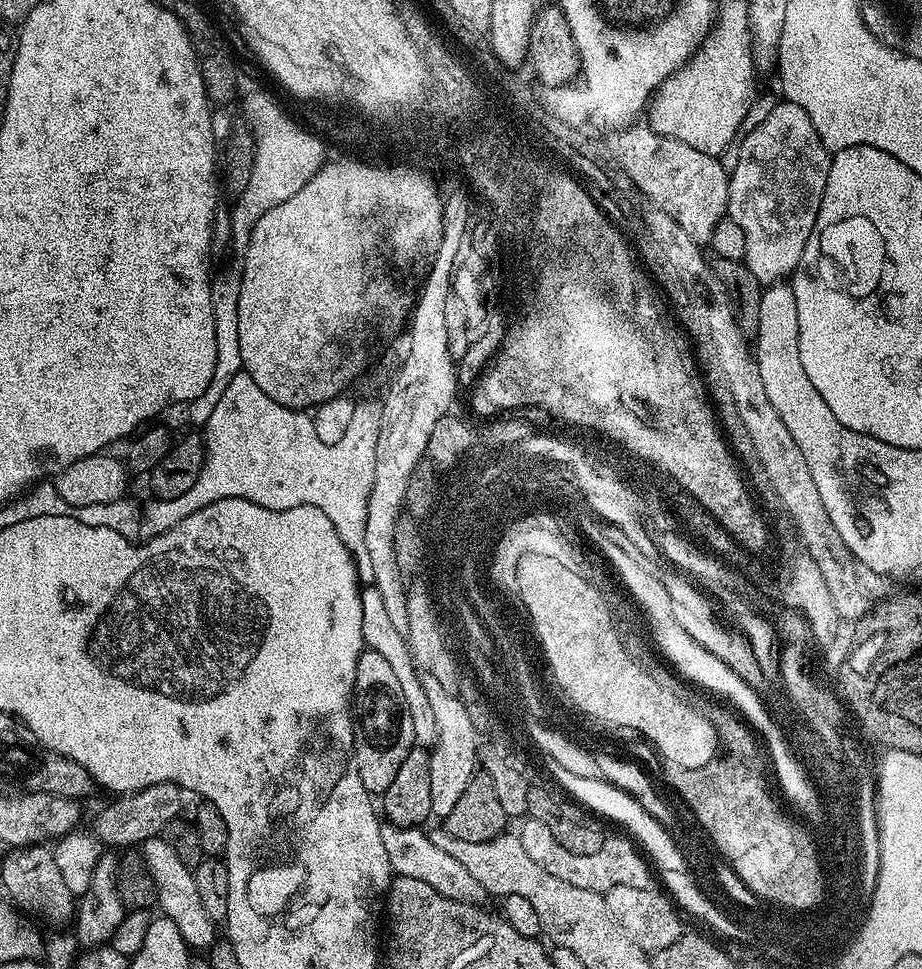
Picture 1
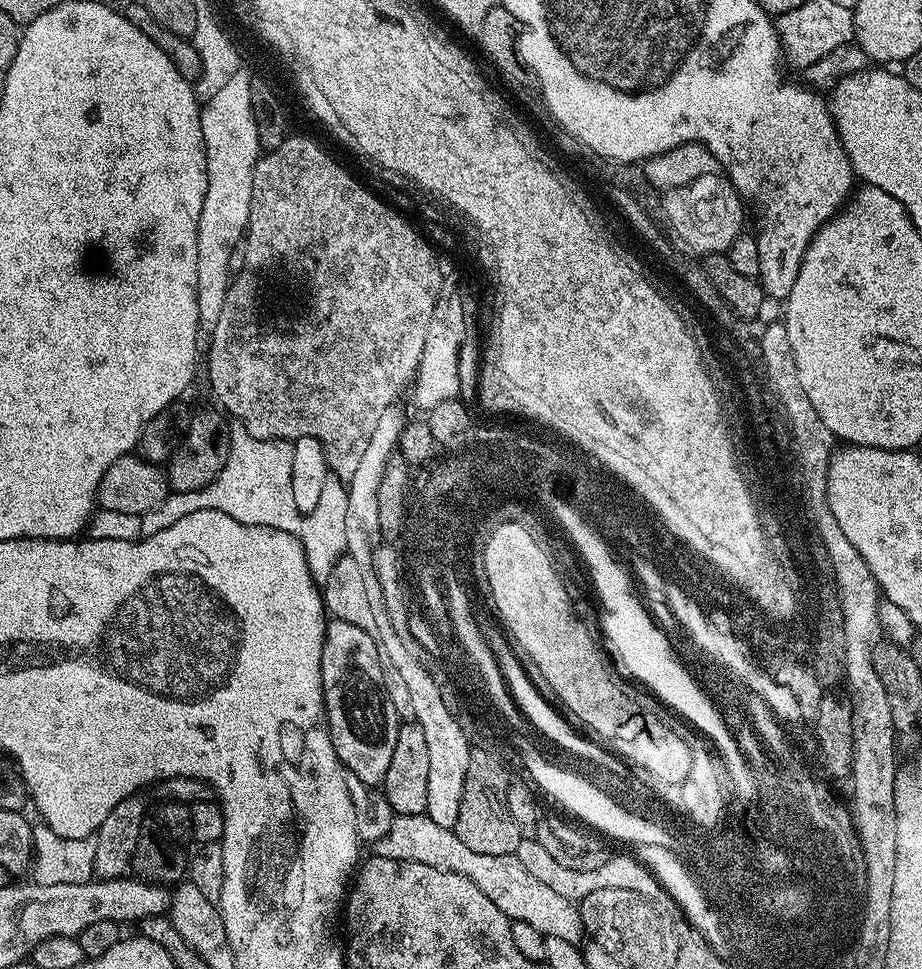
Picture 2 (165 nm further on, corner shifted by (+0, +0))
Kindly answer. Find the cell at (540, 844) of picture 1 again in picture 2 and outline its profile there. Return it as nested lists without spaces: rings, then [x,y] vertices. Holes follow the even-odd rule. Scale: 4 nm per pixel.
[[[534,838],[521,839],[514,854],[518,862],[522,862],[522,866],[526,866],[526,870],[534,874],[534,878],[538,878],[538,882],[550,886],[550,890],[554,890],[556,894],[562,894],[562,898],[573,902],[583,900],[586,894],[594,894],[594,890],[634,890],[634,894],[645,896],[647,900],[653,902],[659,901],[659,896],[665,895],[663,886],[651,869],[632,854],[609,855],[608,860],[602,862],[602,866],[597,866],[595,870],[570,870],[570,866],[562,866],[562,862],[554,862],[551,854]]]

